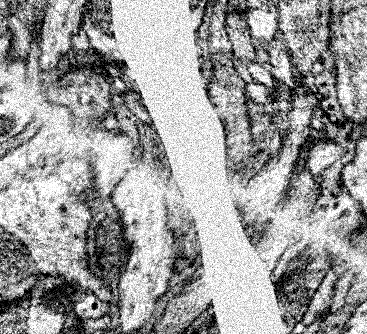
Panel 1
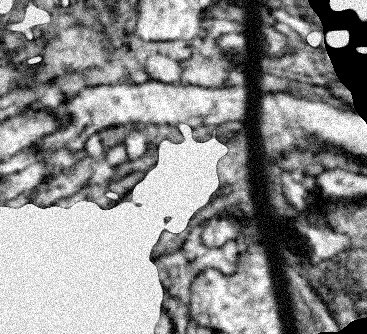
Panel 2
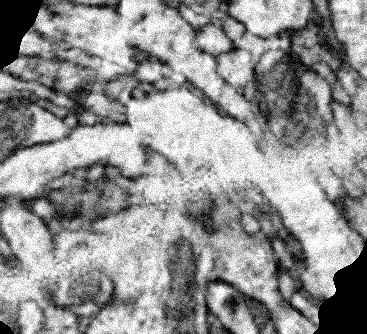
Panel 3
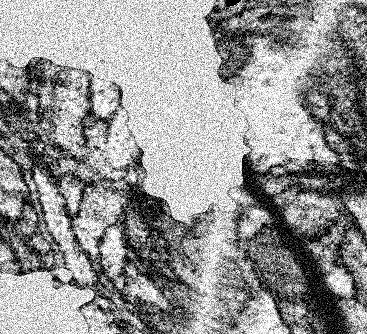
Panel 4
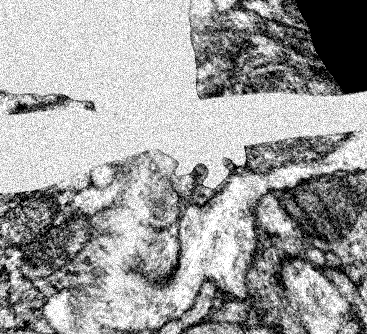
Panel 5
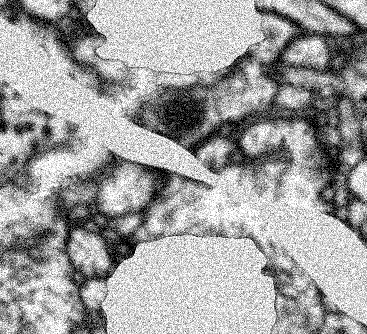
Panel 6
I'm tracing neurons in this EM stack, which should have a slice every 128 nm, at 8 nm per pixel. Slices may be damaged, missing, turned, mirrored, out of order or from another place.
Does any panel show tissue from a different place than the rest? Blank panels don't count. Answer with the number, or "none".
6

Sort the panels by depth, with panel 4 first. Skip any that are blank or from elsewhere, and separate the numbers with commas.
4, 5, 1, 2, 3

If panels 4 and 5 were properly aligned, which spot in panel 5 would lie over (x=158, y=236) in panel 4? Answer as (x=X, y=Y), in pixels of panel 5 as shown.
(x=253, y=56)

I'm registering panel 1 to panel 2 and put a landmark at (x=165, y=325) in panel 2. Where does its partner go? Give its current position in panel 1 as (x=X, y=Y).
(x=39, y=75)

